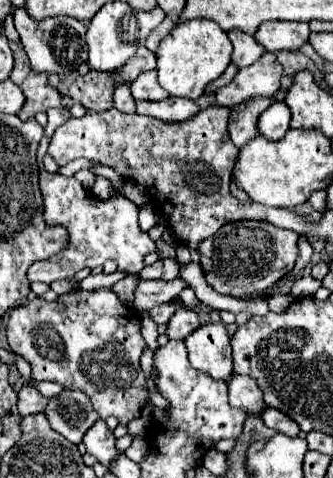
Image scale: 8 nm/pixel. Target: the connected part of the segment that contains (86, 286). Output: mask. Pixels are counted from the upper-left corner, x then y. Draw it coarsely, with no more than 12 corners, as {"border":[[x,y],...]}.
{"border":[[128,273],[89,275],[78,283],[79,289],[92,291],[111,287]]}

